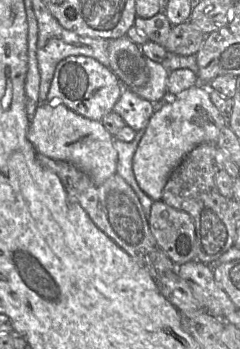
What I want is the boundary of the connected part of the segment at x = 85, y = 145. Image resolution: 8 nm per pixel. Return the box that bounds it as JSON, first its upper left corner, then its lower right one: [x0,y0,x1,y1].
[27,103,118,185]

